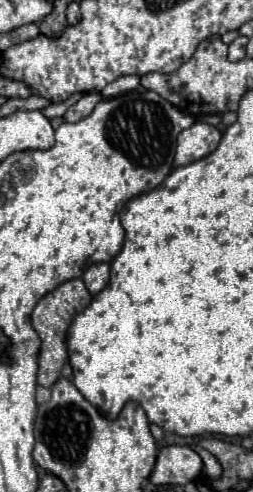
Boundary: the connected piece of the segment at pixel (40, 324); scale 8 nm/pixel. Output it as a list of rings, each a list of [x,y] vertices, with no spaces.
[[[71,279],[53,289],[53,293],[45,295],[37,307],[33,309],[33,329],[41,337],[41,351],[39,351],[39,373],[37,373],[37,383],[41,387],[51,387],[59,377],[63,363],[67,359],[67,331],[77,313],[81,313],[87,305],[91,303],[91,293],[83,285],[81,279]]]

